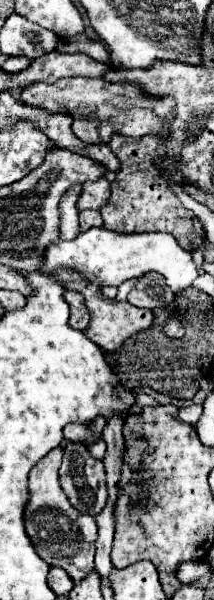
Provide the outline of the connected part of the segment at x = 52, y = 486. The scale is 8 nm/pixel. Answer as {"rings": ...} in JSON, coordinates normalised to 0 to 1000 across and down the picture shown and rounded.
{"rings":[[[252,747],[206,760],[140,787],[140,837],[112,853],[121,890],[140,893],[178,927],[234,943],[280,943],[318,953],[346,973],[383,970],[421,953],[439,953],[439,903],[458,880],[430,860],[374,857],[318,830],[290,823],[271,807],[271,780],[290,770],[290,747]]]}

